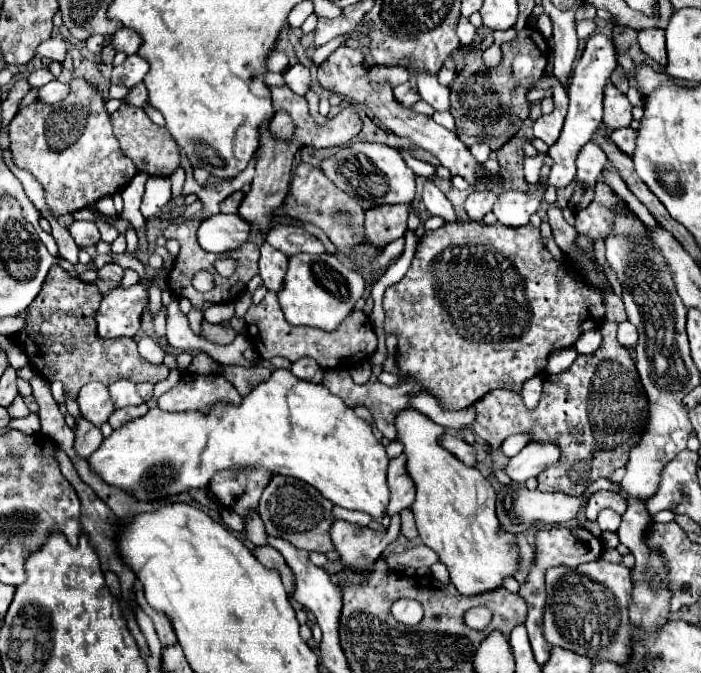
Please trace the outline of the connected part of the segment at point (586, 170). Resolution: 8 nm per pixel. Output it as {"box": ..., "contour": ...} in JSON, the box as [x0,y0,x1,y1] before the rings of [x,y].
{"box":[568,143,606,211],"contour":[[[588,143],[580,155],[578,155],[578,173],[576,173],[576,189],[572,193],[572,197],[568,199],[568,209],[570,211],[580,211],[586,209],[588,203],[592,203],[594,199],[594,185],[596,179],[600,175],[600,171],[604,169],[604,159],[606,153],[602,151],[600,145],[592,145]]]}

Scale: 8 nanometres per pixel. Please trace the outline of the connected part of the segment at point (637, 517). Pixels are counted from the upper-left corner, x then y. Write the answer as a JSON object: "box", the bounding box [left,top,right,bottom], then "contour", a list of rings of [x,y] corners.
{"box":[618,511,650,583],"contour":[[[626,511],[622,515],[622,525],[618,529],[620,541],[636,557],[636,567],[632,571],[634,583],[644,577],[644,569],[646,569],[646,563],[650,559],[650,549],[648,549],[648,545],[644,541],[644,529],[646,529],[648,521],[650,521],[648,511]]]}

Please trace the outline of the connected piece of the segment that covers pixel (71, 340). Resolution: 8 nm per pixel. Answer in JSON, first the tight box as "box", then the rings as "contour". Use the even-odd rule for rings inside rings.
{"box":[14,263,168,399],"contour":[[[54,263],[52,271],[48,271],[48,279],[44,281],[38,297],[32,301],[20,317],[26,325],[14,335],[14,341],[28,355],[30,367],[42,375],[46,381],[60,381],[64,385],[64,393],[72,399],[78,397],[80,387],[90,381],[100,381],[110,385],[118,379],[128,379],[134,383],[160,383],[168,377],[168,367],[152,365],[140,357],[134,339],[114,339],[104,341],[96,335],[96,307],[102,297],[94,283],[84,283],[70,279],[66,271]]]}

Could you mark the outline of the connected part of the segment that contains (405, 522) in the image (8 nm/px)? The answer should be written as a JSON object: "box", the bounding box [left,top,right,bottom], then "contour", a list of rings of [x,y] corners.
{"box":[400,509,418,539],"contour":[[[404,509],[400,515],[402,515],[402,533],[404,533],[408,539],[418,537],[418,531],[416,531],[416,523],[414,523],[412,511],[410,511],[410,509]]]}

